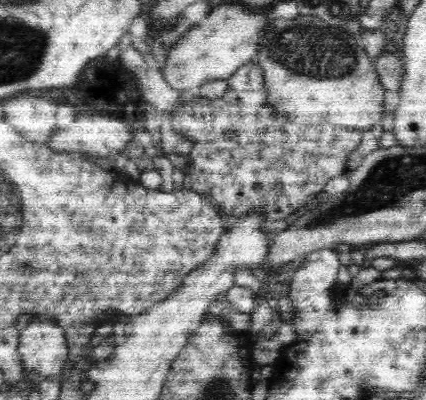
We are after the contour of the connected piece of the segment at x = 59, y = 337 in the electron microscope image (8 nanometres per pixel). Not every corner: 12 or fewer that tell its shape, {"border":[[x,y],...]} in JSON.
{"border":[[49,318],[20,331],[17,350],[41,379],[67,362],[65,330]]}

